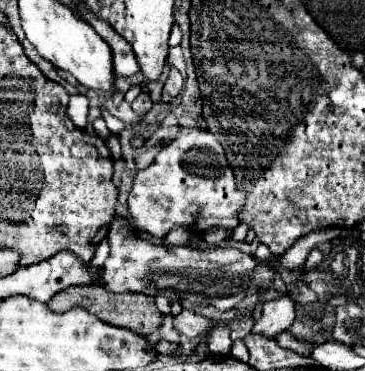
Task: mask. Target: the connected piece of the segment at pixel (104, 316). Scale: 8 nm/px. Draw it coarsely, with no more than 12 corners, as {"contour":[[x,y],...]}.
{"contour":[[100,283],[60,291],[52,311],[84,307],[100,321],[150,335],[162,323],[154,297]]}

